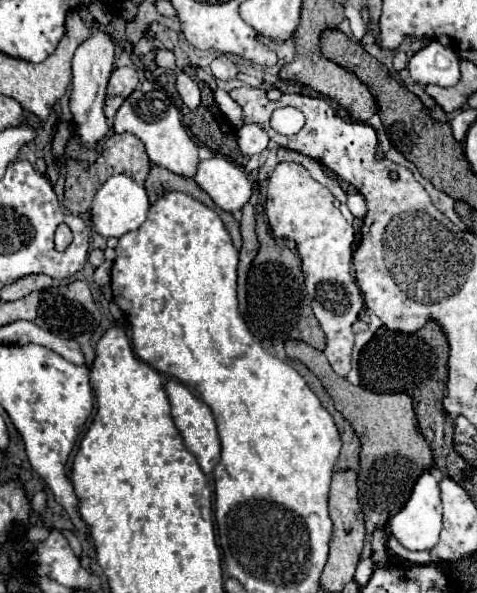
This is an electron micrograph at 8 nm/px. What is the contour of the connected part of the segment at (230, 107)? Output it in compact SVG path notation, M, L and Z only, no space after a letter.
M217 88L217 90L213 90L213 98L215 98L215 104L217 104L219 112L229 120L229 124L235 130L243 128L243 124L245 124L243 122L243 108L239 108L239 104L229 96L229 92Z

